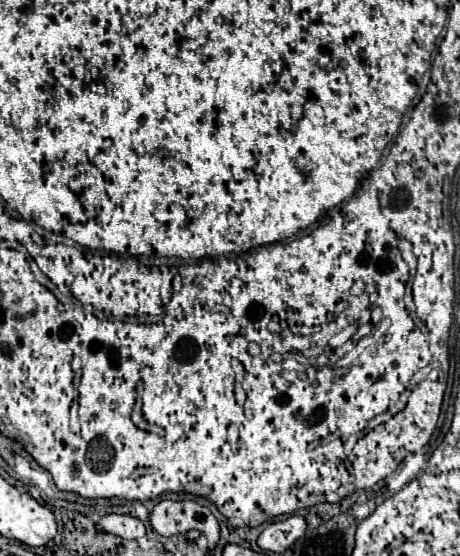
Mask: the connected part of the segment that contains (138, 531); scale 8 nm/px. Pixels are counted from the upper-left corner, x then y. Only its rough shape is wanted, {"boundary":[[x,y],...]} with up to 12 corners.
{"boundary":[[109,514],[99,530],[137,540],[147,534],[143,522],[127,514]]}

